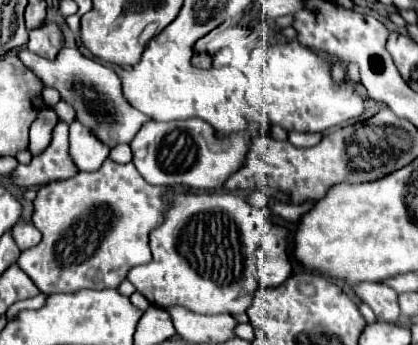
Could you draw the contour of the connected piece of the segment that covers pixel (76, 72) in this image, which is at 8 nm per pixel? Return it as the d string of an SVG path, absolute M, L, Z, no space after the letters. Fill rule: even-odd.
M63 47L62 52L58 54L56 60L44 60L40 56L36 56L34 52L30 52L28 48L22 48L18 52L18 58L42 80L42 84L52 86L60 92L62 100L66 100L68 104L74 106L76 110L76 118L94 130L94 134L98 134L98 138L108 144L110 148L116 144L128 144L138 128L148 120L146 114L138 112L136 108L130 108L130 104L126 104L124 96L122 96L122 84L118 74L92 60L86 58L76 48Z

